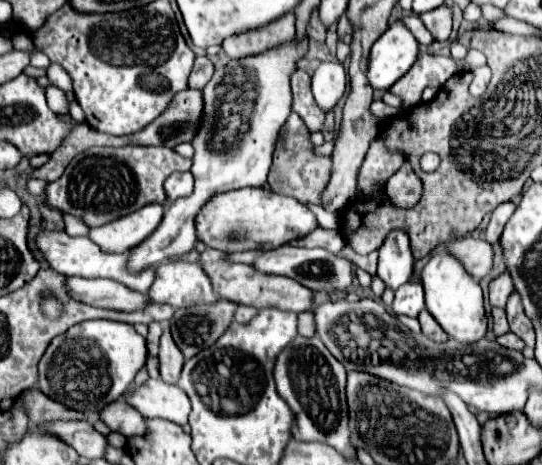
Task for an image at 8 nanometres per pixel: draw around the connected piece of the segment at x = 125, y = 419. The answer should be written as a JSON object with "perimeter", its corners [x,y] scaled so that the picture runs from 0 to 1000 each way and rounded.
{"perimeter":[[[227,856],[212,860],[208,869],[197,869],[186,882],[183,903],[197,912],[208,929],[220,929],[227,938],[268,933],[268,899],[253,882],[245,882],[238,869],[231,869]]]}

